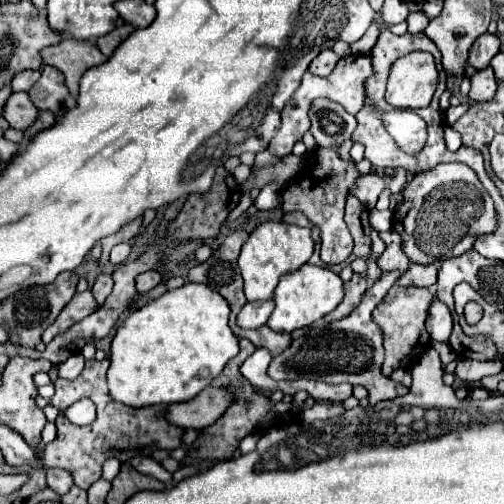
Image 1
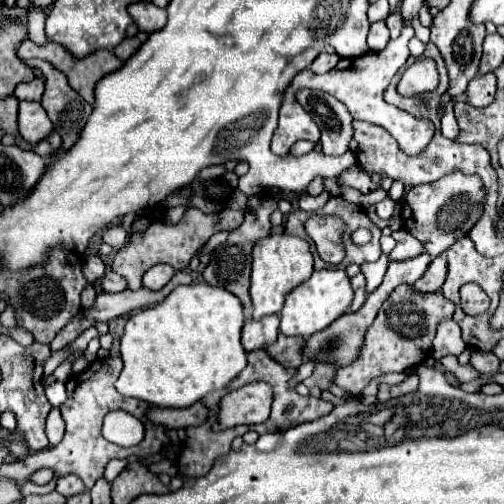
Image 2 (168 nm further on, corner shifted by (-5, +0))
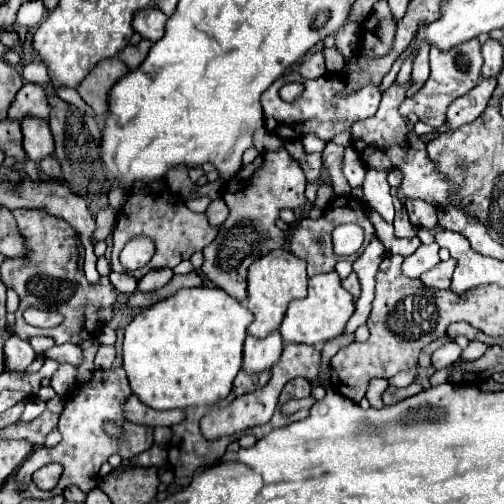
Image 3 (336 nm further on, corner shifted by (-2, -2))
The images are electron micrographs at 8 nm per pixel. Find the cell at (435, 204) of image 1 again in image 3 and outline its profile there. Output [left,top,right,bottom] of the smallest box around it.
[405,199,437,229]

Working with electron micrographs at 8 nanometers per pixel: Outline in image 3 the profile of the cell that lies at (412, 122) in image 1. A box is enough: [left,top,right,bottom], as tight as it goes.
[261,71,381,141]

